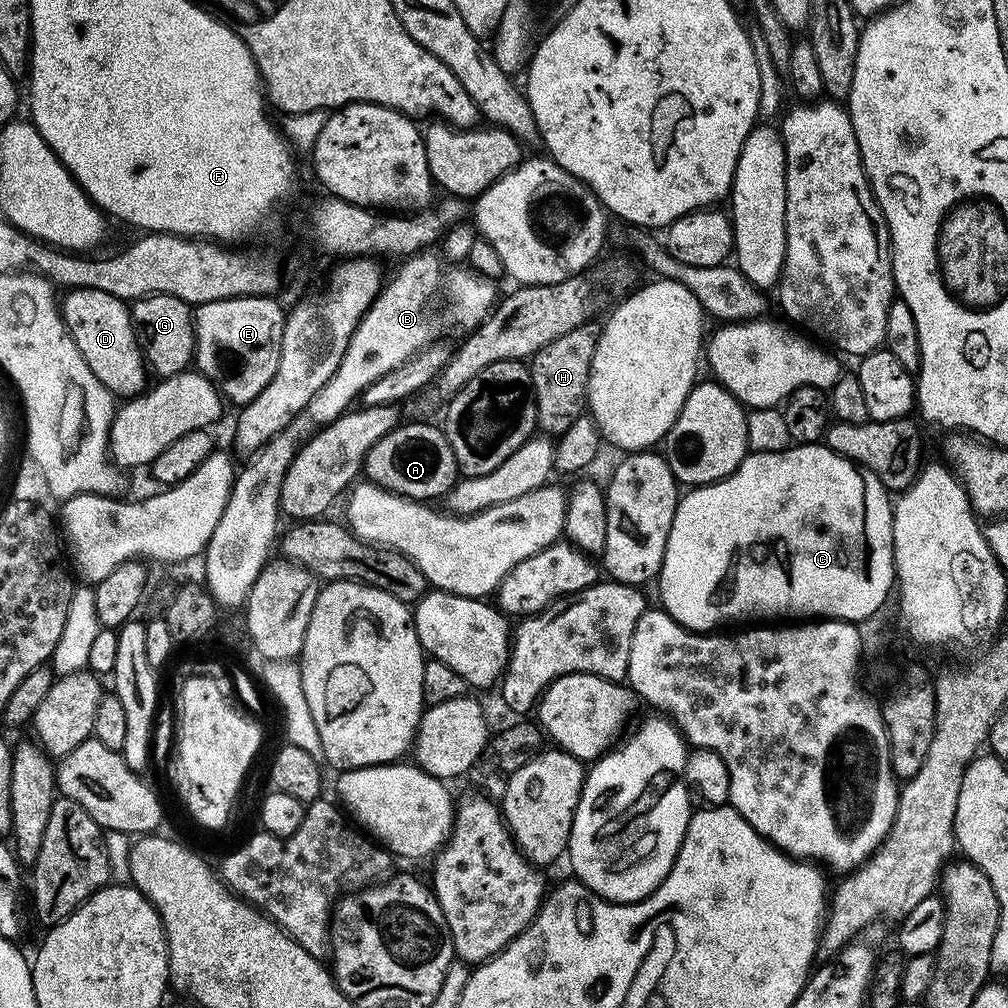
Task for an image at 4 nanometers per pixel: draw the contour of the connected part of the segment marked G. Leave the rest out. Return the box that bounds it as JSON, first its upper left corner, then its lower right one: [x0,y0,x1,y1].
[130,294,196,377]

